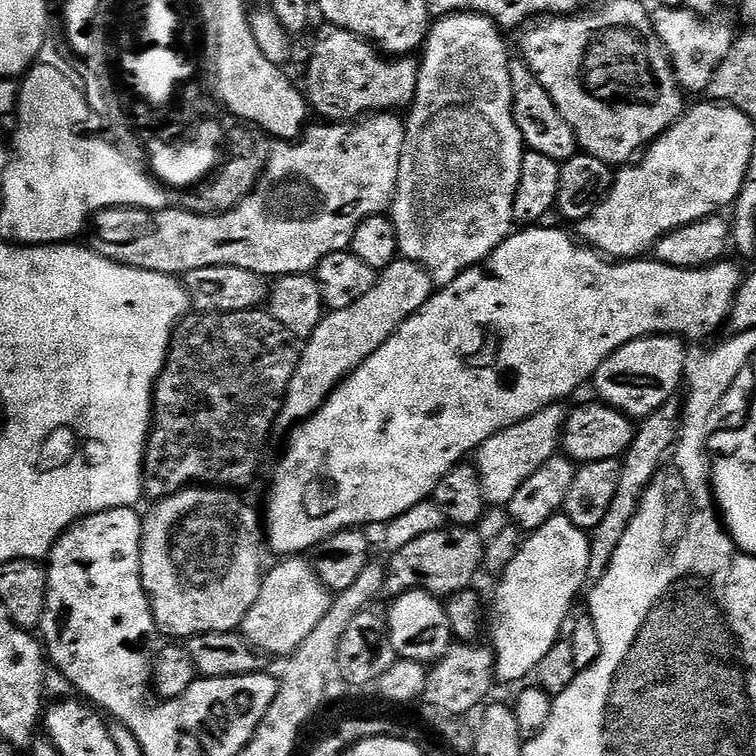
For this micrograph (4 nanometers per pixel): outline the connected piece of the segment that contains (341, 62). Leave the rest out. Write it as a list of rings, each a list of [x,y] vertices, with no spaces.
[[[330,23],[323,27],[315,29],[313,58],[306,67],[306,99],[311,111],[315,115],[317,112],[321,121],[348,122],[365,114],[396,112],[411,105],[418,86],[419,59],[389,59],[375,44],[369,44],[352,32]]]

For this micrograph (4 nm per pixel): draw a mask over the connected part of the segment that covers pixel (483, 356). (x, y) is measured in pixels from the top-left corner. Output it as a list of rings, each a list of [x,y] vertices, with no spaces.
[[[528,226],[523,230],[513,231],[482,263],[466,269],[461,276],[454,278],[454,282],[433,291],[431,298],[410,318],[406,318],[406,322],[398,326],[396,333],[386,343],[378,346],[378,350],[374,350],[374,354],[370,354],[366,362],[359,364],[341,384],[336,385],[336,389],[328,396],[328,401],[313,416],[301,420],[287,433],[288,445],[276,464],[276,473],[273,474],[272,485],[268,488],[268,516],[266,512],[266,544],[277,552],[277,557],[299,557],[301,554],[311,553],[334,534],[368,526],[364,524],[384,526],[389,520],[406,514],[406,510],[429,499],[444,475],[455,464],[471,457],[491,436],[538,414],[538,410],[546,406],[567,401],[567,396],[578,391],[587,380],[589,383],[595,377],[598,366],[602,366],[602,362],[606,362],[606,358],[610,358],[614,350],[626,346],[626,342],[634,342],[638,338],[653,334],[681,338],[708,336],[715,328],[725,325],[742,279],[742,271],[740,272],[738,265],[731,264],[731,259],[722,259],[708,268],[690,270],[660,264],[655,258],[613,262],[577,242],[571,235],[568,237],[562,229],[544,227]]]

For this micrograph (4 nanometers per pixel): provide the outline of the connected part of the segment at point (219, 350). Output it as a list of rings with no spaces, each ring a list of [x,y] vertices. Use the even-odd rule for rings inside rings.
[[[253,310],[251,312],[196,312],[184,317],[177,324],[176,329],[172,332],[172,342],[168,345],[168,358],[164,361],[164,369],[160,371],[160,377],[156,380],[156,387],[152,390],[152,423],[148,433],[148,442],[144,445],[144,490],[143,495],[149,496],[149,501],[165,500],[168,496],[173,496],[175,492],[180,492],[183,488],[193,486],[215,486],[218,488],[226,488],[229,490],[244,490],[240,488],[248,488],[256,480],[256,471],[260,468],[260,459],[264,456],[264,447],[268,444],[268,439],[271,438],[272,432],[276,428],[276,418],[280,414],[280,407],[284,404],[284,396],[288,393],[290,386],[290,378],[294,378],[294,370],[298,370],[298,362],[300,361],[300,350],[302,347],[301,337],[290,334],[290,330],[286,330],[286,326],[282,326],[282,322],[278,322],[278,318],[274,318],[271,311],[268,310]]]

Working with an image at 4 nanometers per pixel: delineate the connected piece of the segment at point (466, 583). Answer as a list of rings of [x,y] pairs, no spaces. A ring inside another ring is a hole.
[[[445,526],[430,534],[422,534],[422,538],[414,538],[414,542],[406,542],[406,546],[402,546],[402,550],[391,553],[390,559],[392,561],[387,561],[383,595],[388,596],[388,598],[395,598],[407,592],[419,590],[428,592],[437,598],[447,598],[455,596],[457,592],[471,589],[475,585],[472,583],[475,582],[480,568],[482,572],[486,564],[484,559],[486,540],[485,537],[480,537],[476,531],[475,527]]]

